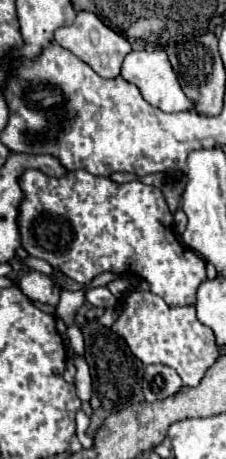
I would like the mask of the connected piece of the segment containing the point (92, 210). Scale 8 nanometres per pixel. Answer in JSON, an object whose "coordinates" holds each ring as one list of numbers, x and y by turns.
{"coordinates":[[79,169,61,179,43,175,41,171,25,171,21,176,21,189,25,193,25,201,19,209,19,231,23,247,29,255,47,261,53,269,81,285,87,285,93,277,105,271,135,273,149,281,151,291,163,297,167,305,195,303,197,287,207,279,205,261,197,253,185,249,173,235,173,217,167,209,163,193,157,187,141,181,119,185,109,177,97,177]]}

